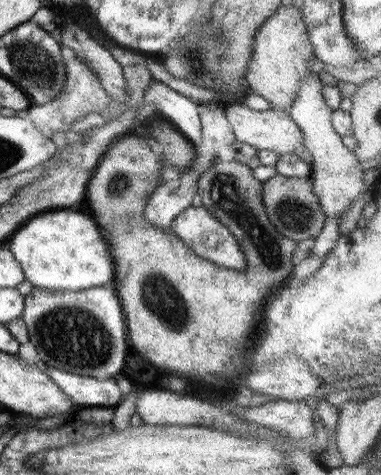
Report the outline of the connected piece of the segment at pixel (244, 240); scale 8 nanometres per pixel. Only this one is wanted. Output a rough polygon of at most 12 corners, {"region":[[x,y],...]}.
{"region":[[138,131],[86,188],[136,361],[240,388],[326,214],[308,178],[201,174],[169,230]]}

